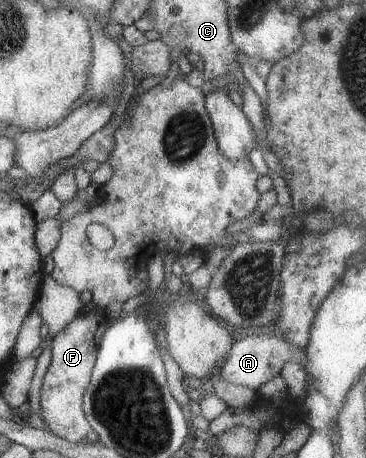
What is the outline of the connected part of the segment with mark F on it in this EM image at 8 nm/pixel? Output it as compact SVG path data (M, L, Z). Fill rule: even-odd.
M94 307L94 310L84 311L74 320L70 320L52 339L52 357L46 373L42 376L40 386L40 418L45 429L66 442L98 441L98 436L86 422L82 411L82 396L90 382L90 374L95 364L102 332L107 330L108 316L105 310Z

